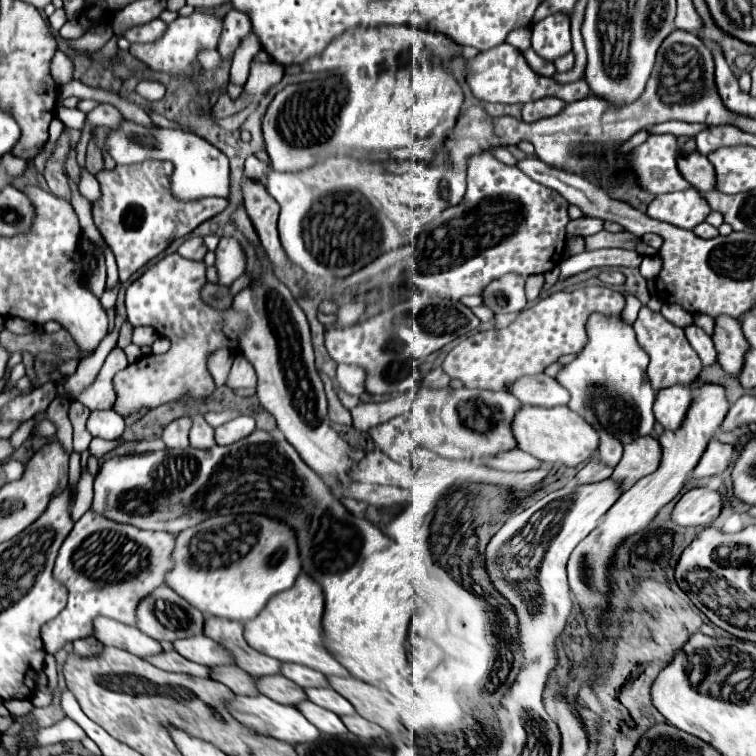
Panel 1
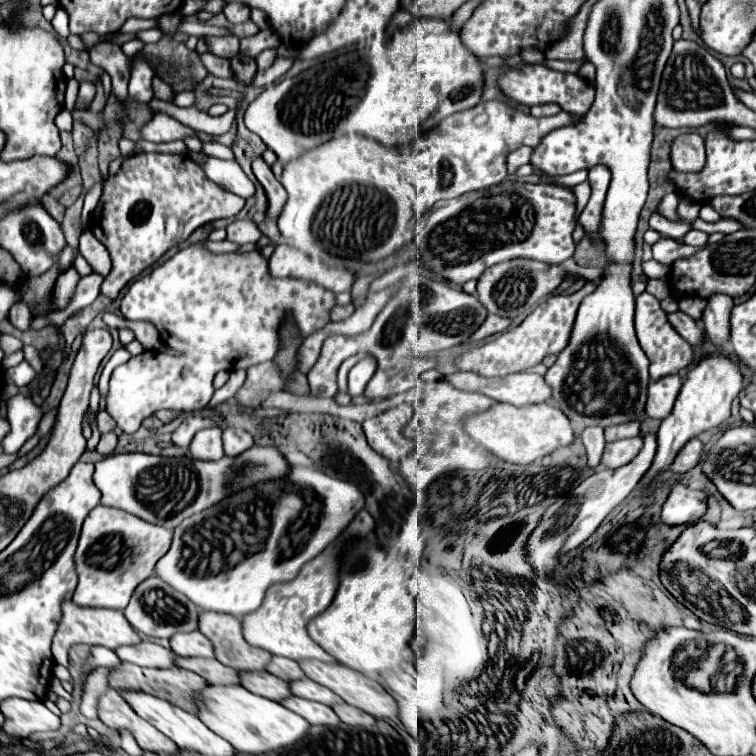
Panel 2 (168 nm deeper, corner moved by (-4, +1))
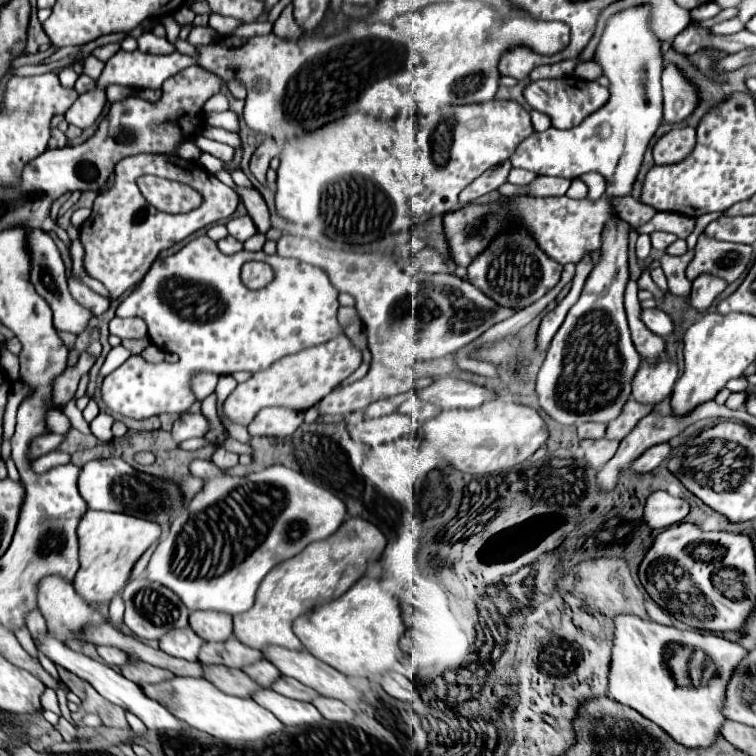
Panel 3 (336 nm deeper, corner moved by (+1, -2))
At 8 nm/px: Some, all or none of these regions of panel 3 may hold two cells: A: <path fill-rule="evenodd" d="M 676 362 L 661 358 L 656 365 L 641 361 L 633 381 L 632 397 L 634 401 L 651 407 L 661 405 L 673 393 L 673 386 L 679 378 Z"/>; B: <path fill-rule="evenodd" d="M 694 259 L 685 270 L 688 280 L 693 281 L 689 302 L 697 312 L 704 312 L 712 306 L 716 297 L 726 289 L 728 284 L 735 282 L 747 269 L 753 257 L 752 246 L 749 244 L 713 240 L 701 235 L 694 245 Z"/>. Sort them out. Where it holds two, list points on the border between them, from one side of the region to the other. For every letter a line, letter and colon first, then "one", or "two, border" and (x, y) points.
A: one
B: two, border (693, 281), (701, 274), (715, 274), (727, 284)

